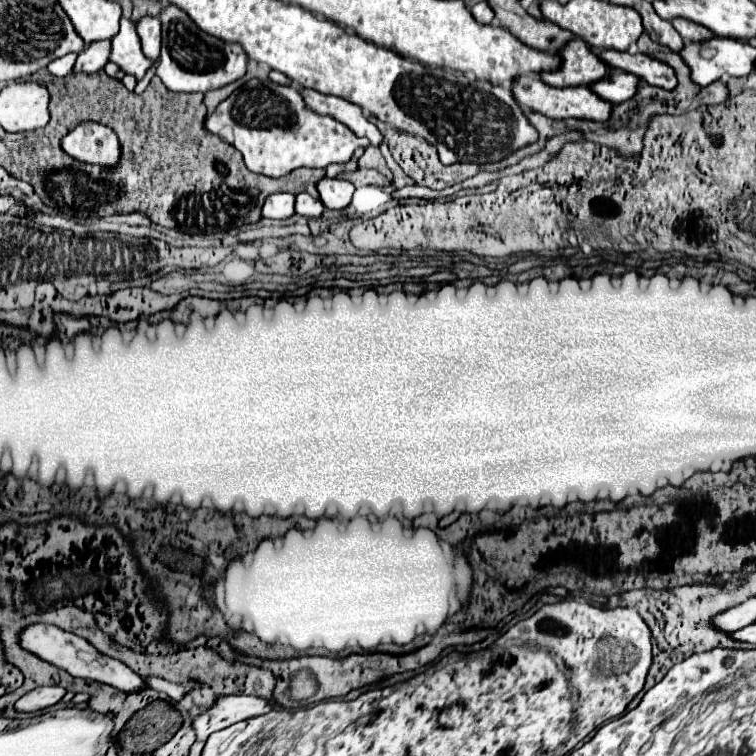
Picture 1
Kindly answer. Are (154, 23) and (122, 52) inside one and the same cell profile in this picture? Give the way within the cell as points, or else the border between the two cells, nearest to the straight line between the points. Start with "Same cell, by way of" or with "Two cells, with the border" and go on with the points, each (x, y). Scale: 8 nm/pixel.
Two cells, with the border (136, 23), (136, 31), (139, 35), (142, 44), (143, 54), (146, 54), (147, 58), (150, 58), (151, 60), (157, 62)

